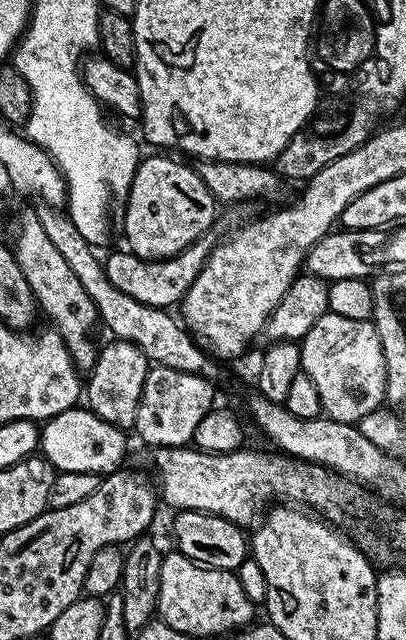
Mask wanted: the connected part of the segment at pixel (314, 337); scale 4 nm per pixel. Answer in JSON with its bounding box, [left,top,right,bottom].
[299,313,387,425]

